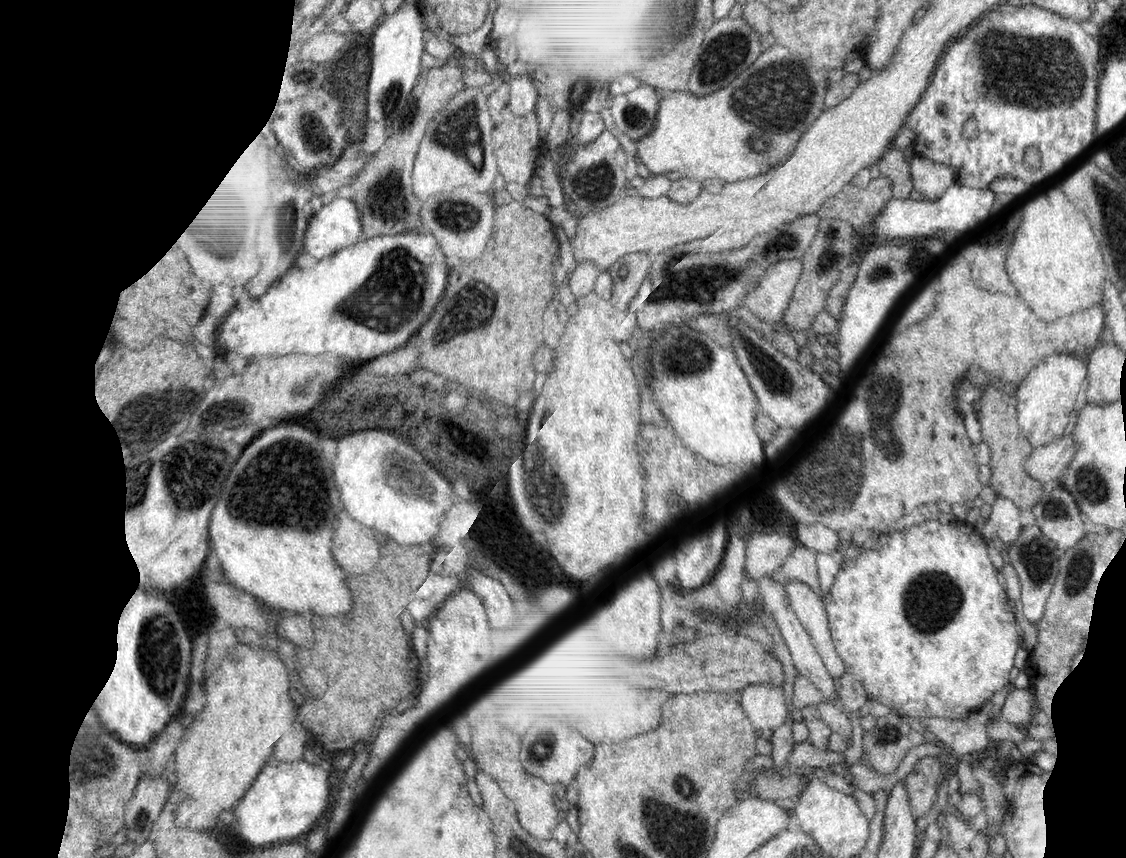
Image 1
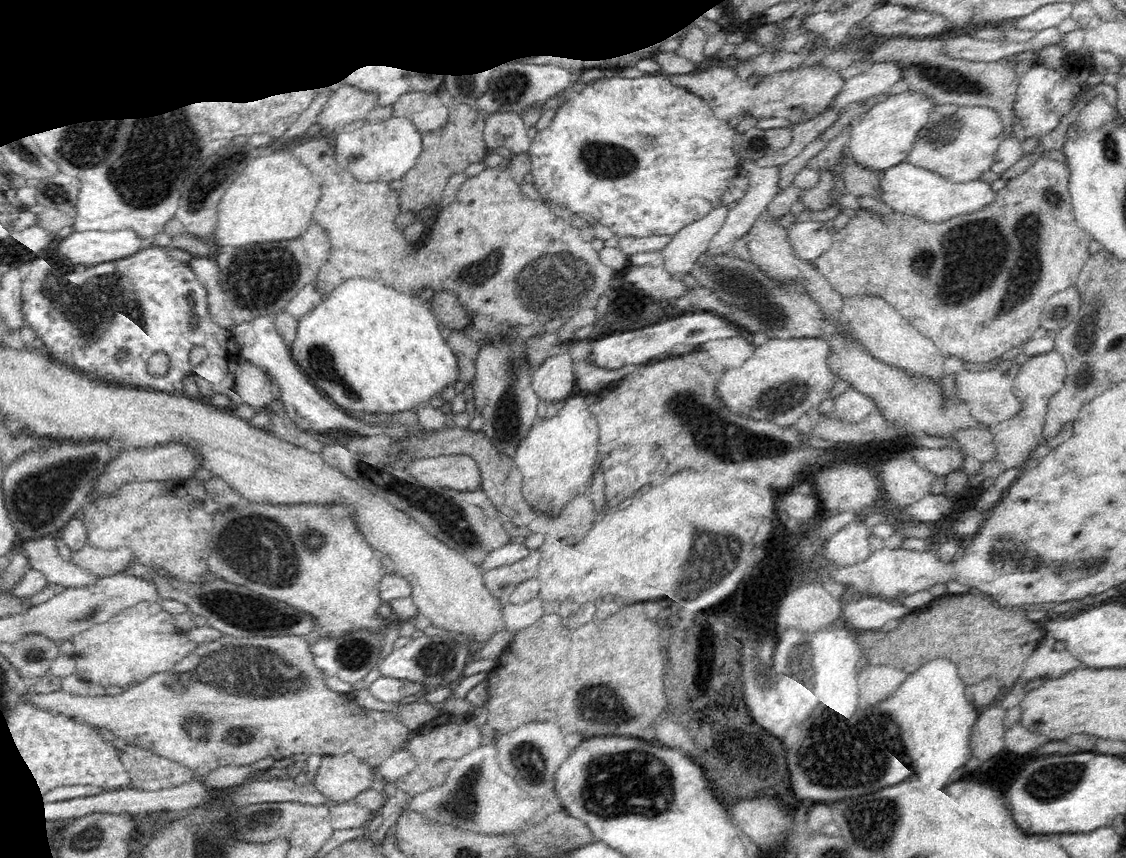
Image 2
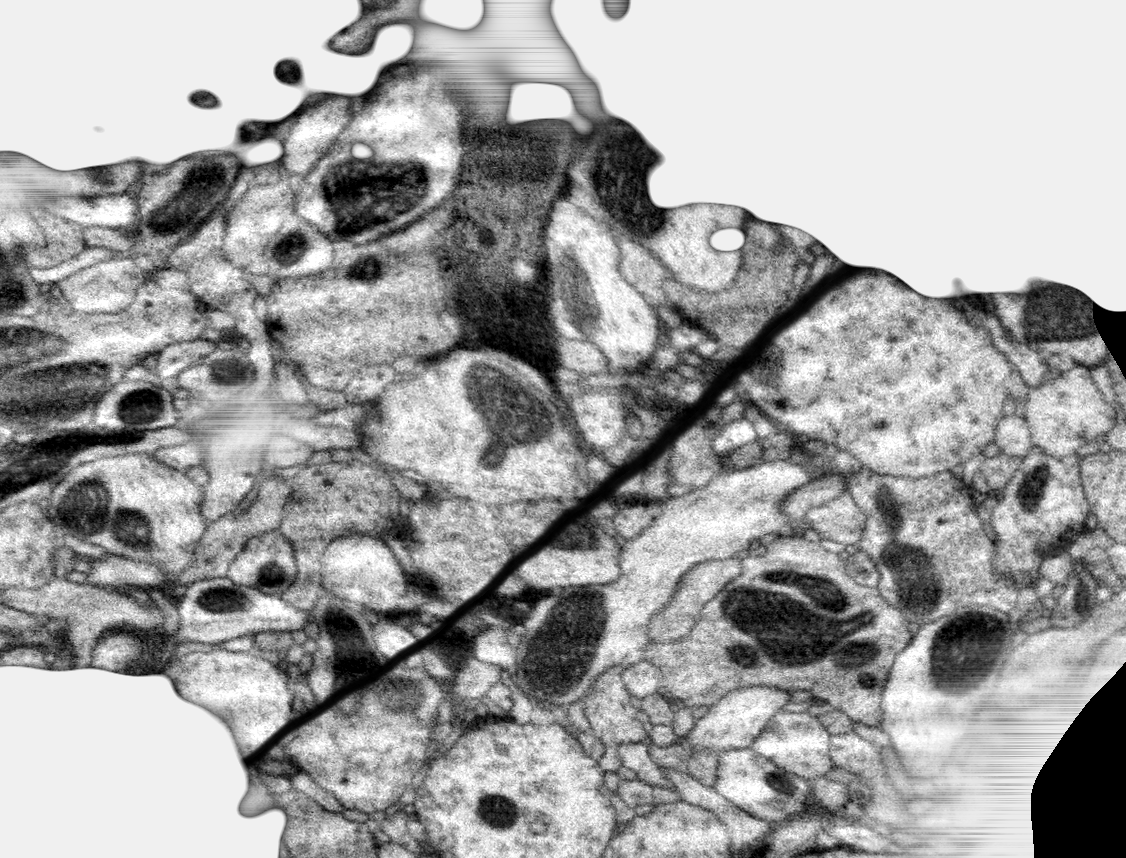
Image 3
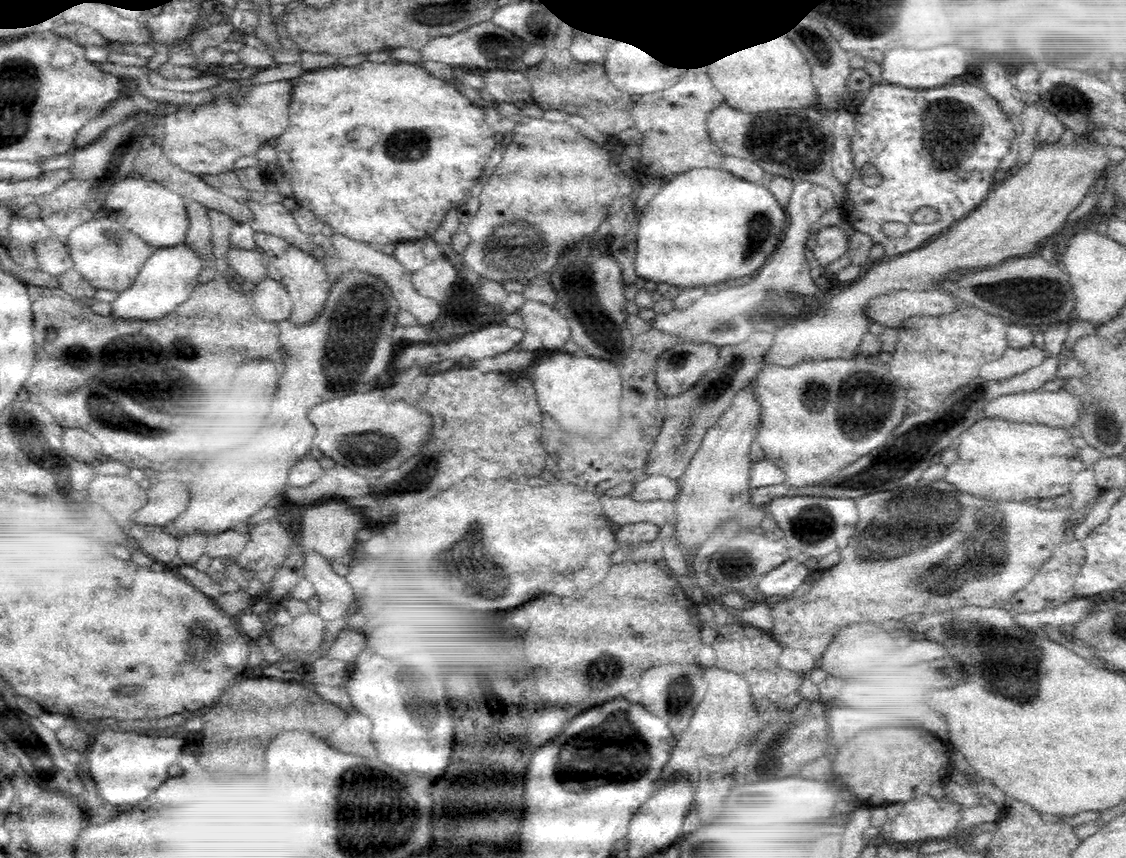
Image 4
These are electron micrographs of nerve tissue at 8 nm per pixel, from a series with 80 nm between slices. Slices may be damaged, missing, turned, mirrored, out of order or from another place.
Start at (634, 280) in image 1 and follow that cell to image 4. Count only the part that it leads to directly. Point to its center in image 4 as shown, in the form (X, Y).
(622, 510)

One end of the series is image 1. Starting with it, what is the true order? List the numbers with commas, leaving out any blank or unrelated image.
1, 2, 4, 3

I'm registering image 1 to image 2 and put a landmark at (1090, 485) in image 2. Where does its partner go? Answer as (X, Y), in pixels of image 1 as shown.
(423, 790)

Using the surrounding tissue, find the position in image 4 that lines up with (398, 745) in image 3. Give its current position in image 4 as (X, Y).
(513, 190)

